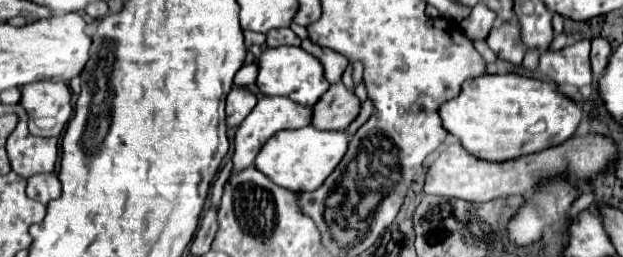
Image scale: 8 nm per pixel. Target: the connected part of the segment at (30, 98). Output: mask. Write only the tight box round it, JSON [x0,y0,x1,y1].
[19,81,73,137]

